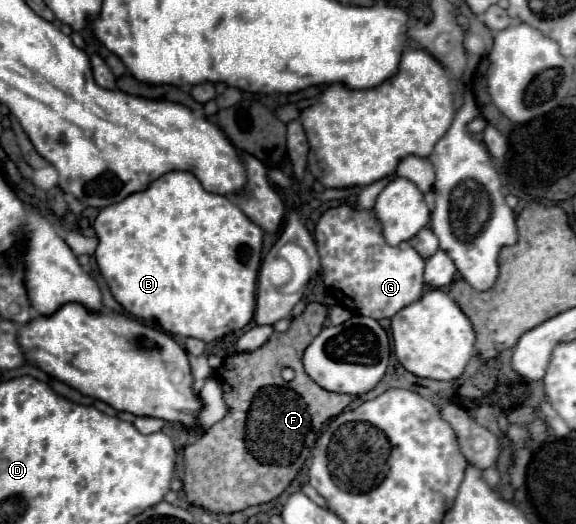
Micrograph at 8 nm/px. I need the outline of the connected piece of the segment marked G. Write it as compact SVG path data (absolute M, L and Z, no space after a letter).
M345 204L327 210L317 222L315 240L321 256L323 282L329 294L353 314L371 316L375 320L393 318L401 308L421 298L423 258L409 246L409 242L389 246L383 240L373 210L357 210Z

